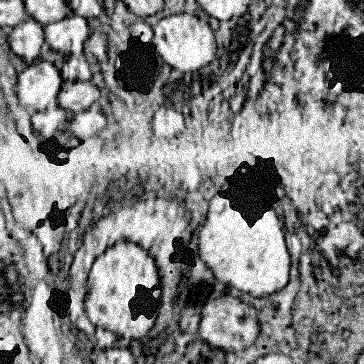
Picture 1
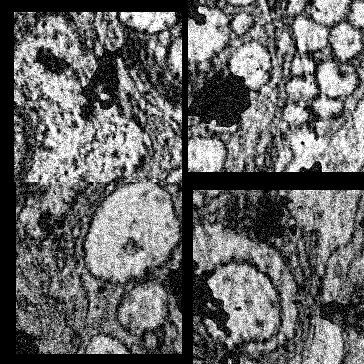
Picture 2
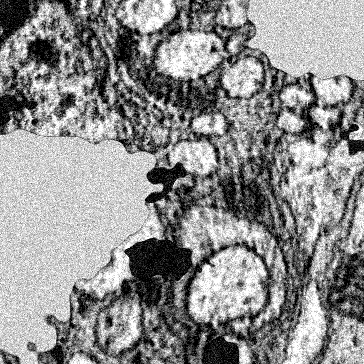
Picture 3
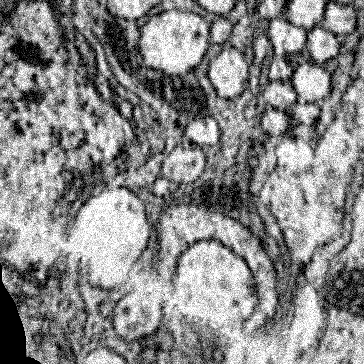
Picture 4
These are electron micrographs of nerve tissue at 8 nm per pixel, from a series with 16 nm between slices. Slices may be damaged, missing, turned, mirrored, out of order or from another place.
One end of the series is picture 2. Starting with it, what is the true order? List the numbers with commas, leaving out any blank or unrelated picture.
2, 3, 1, 4

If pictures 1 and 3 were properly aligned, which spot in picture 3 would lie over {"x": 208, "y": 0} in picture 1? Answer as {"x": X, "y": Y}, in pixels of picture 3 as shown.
{"x": 161, "y": 16}

